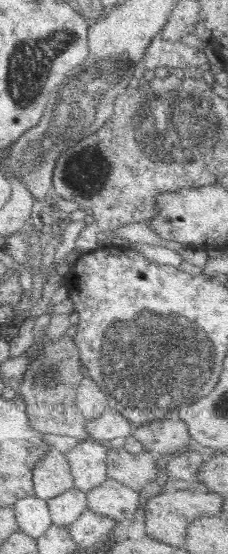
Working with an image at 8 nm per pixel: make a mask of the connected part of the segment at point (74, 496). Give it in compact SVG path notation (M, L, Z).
M73 487L47 501L51 520L62 526L67 526L78 520L86 510L88 503L86 493Z

